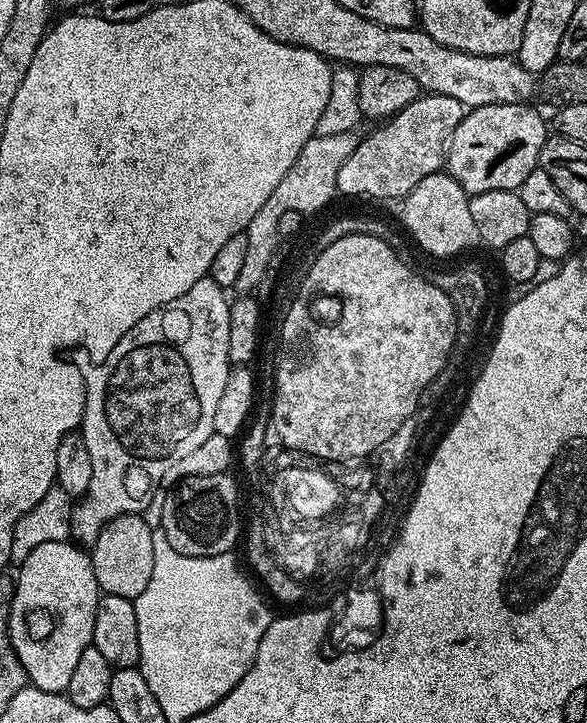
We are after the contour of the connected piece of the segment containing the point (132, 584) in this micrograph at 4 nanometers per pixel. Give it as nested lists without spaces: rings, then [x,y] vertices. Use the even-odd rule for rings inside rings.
[[[126,514],[114,518],[100,531],[98,538],[90,545],[90,555],[94,578],[98,578],[98,586],[103,595],[135,602],[138,594],[146,590],[146,582],[150,582],[150,574],[154,574],[153,531],[140,514]]]

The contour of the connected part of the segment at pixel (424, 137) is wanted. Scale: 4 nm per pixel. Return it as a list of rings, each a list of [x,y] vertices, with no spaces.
[[[422,94],[410,106],[388,117],[342,162],[338,170],[337,193],[343,196],[369,196],[372,200],[396,200],[410,194],[427,175],[441,171],[446,164],[448,140],[466,109],[458,98],[446,94]]]

